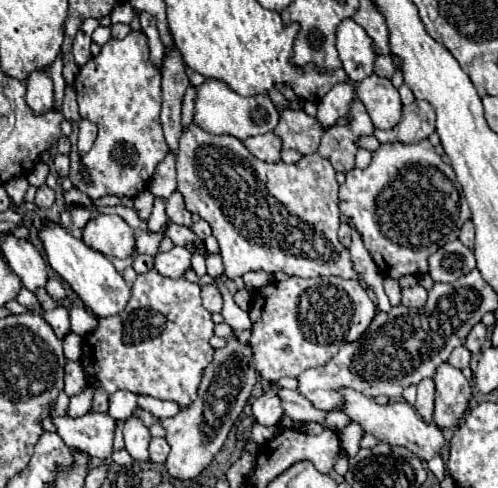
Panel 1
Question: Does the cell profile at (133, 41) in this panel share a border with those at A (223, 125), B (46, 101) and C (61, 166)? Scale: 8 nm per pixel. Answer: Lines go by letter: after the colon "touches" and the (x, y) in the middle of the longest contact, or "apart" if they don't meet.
A: apart
B: apart
C: touches (69, 165)

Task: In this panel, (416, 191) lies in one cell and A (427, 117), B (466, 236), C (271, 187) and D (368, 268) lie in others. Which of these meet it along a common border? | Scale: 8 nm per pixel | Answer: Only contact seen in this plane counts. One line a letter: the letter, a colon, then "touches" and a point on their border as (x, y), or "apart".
A: touches (403, 142)
B: touches (461, 228)
C: touches (339, 202)
D: touches (368, 252)

